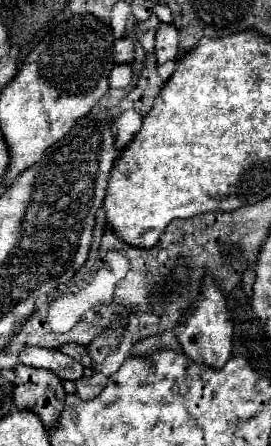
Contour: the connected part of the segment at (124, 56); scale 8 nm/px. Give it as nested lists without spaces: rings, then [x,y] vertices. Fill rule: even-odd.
[[[118,39],[114,43],[114,61],[116,63],[132,63],[132,59],[134,59],[134,41]]]

